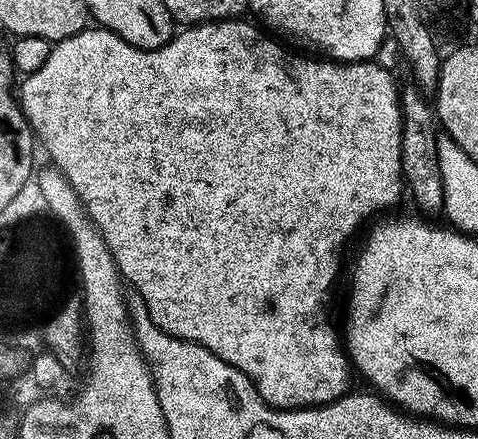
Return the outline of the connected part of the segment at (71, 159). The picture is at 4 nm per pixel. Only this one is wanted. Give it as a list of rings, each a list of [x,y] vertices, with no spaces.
[[[235,18],[186,26],[154,51],[131,45],[106,27],[86,26],[84,31],[53,43],[47,65],[24,76],[22,83],[25,84],[19,87],[19,102],[40,146],[42,143],[46,153],[53,158],[50,159],[52,166],[65,174],[71,189],[75,189],[77,200],[85,208],[85,214],[105,238],[105,247],[111,253],[122,280],[143,297],[151,321],[159,325],[161,331],[176,339],[198,343],[227,361],[227,365],[239,369],[253,383],[261,401],[268,407],[279,411],[319,407],[323,403],[333,403],[350,390],[351,364],[343,350],[342,340],[337,340],[337,331],[325,316],[329,294],[337,279],[337,266],[341,263],[340,251],[361,226],[364,228],[374,218],[372,215],[376,211],[395,206],[397,198],[401,193],[403,195],[399,86],[392,73],[380,67],[380,62],[304,59],[301,55],[284,51],[259,28],[241,22],[245,21]]]

